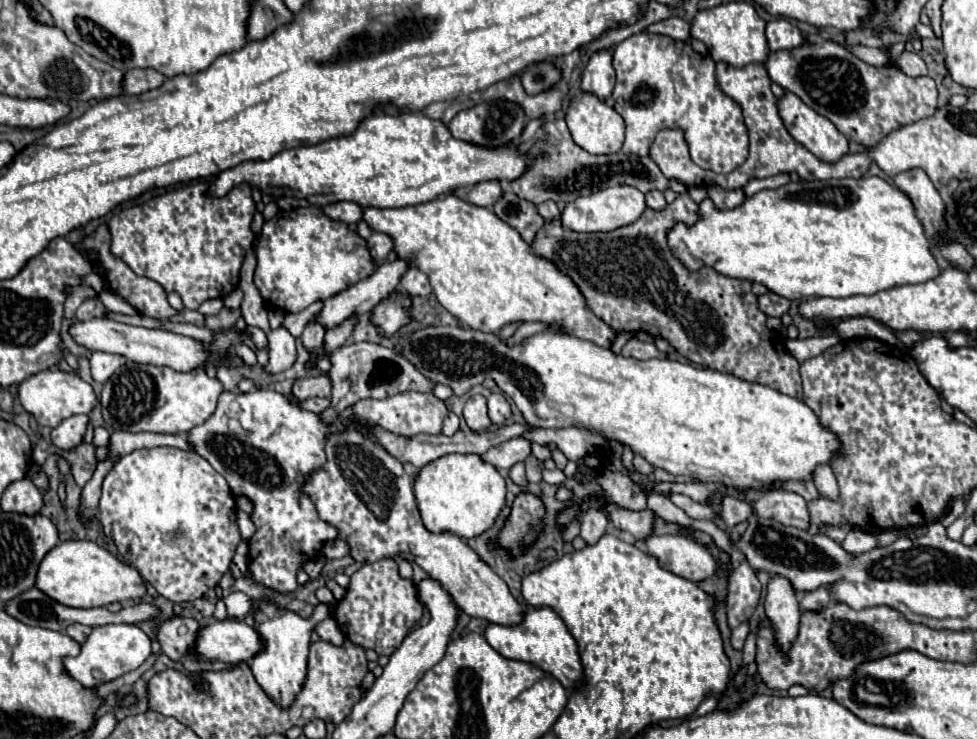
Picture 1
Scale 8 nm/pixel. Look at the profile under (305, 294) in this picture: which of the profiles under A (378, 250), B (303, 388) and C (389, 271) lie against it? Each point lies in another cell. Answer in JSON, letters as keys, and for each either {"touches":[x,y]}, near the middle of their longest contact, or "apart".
{"A":{"touches":[370,254]},"B":"apart","C":{"touches":[350,285]}}

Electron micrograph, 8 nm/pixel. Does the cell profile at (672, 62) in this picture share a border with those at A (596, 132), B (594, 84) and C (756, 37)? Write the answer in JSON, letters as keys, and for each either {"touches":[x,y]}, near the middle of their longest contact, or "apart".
{"A":{"touches":[624,123]},"B":{"touches":[614,72]},"C":{"touches":[711,58]}}

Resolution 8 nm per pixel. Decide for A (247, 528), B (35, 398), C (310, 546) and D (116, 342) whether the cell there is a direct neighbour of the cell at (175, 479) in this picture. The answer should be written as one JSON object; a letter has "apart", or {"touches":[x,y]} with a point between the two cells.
{"A":{"touches":[237,525]},"B":"apart","C":{"touches":[215,470]},"D":"apart"}

